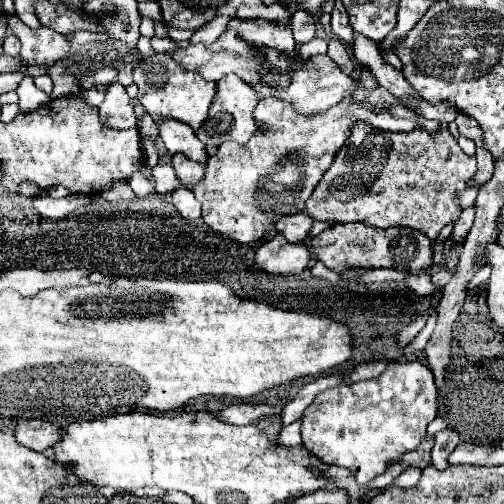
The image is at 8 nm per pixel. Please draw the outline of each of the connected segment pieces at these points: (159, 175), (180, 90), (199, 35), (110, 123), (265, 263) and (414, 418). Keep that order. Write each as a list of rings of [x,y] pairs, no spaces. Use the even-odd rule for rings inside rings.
[[[157,164],[153,168],[153,182],[157,192],[173,192],[175,188],[181,188],[171,164]]]
[[[153,54],[145,58],[141,68],[133,70],[133,78],[139,86],[139,102],[153,118],[183,120],[193,130],[197,130],[207,118],[207,112],[217,96],[217,82],[207,82],[197,72],[181,68],[169,54]]]
[[[217,16],[215,22],[211,20],[209,24],[205,24],[205,26],[199,28],[199,30],[193,34],[191,42],[205,42],[205,44],[209,44],[209,40],[215,40],[217,36],[221,36],[221,32],[227,28],[227,22],[229,22],[229,18]]]
[[[111,84],[107,88],[107,98],[101,104],[99,114],[101,114],[101,122],[107,128],[125,130],[125,128],[137,126],[137,116],[135,116],[133,104],[129,100],[125,86],[121,86],[121,84]]]
[[[277,232],[271,240],[259,246],[255,260],[259,268],[271,274],[301,274],[311,260],[311,252],[305,244],[291,244]]]
[[[389,362],[387,370],[373,380],[361,380],[353,384],[339,384],[321,392],[309,408],[303,412],[303,444],[315,456],[327,464],[347,468],[355,472],[359,484],[367,484],[375,476],[387,470],[391,460],[399,460],[405,452],[417,448],[427,434],[425,428],[437,418],[437,386],[433,372],[421,362]]]

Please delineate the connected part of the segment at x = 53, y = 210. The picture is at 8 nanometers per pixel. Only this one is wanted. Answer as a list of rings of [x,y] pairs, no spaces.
[[[69,194],[67,198],[59,198],[59,200],[47,198],[47,196],[33,198],[33,206],[37,208],[37,212],[47,218],[63,218],[63,216],[71,214],[73,210],[87,206],[89,202],[91,202],[91,198],[83,196],[83,194]]]

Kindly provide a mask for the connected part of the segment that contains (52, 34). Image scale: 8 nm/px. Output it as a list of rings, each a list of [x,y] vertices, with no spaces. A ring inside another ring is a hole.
[[[7,16],[9,28],[13,34],[21,40],[21,56],[29,64],[55,64],[67,58],[69,54],[69,42],[63,34],[51,30],[51,28],[27,28],[17,16]]]

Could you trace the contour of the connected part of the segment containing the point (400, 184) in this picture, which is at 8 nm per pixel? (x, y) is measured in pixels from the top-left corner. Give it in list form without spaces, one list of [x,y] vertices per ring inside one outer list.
[[[445,120],[439,122],[439,132],[431,136],[423,128],[415,132],[383,132],[379,130],[379,154],[375,156],[375,128],[359,122],[351,128],[345,148],[341,148],[307,200],[307,214],[315,220],[333,222],[365,222],[377,228],[407,226],[421,230],[429,240],[435,240],[443,226],[457,222],[461,208],[457,194],[467,188],[477,172],[475,158],[467,156]]]

